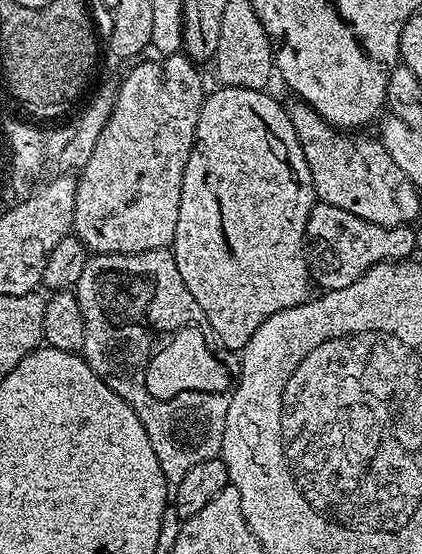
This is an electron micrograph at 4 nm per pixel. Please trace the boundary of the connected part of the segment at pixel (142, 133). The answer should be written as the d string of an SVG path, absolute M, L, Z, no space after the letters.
M177 54L155 59L133 63L128 77L119 81L114 110L98 138L98 146L94 146L90 162L78 172L72 226L74 235L92 254L138 254L159 248L171 249L178 230L182 174L196 141L198 114L204 105L206 87L196 69L199 67L187 56Z

